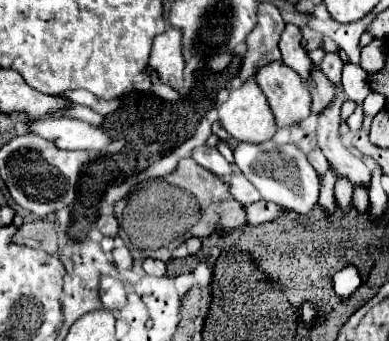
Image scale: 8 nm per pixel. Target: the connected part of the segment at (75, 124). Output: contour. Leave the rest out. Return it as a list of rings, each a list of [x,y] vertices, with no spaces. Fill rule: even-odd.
[[[50,117],[30,123],[32,133],[42,135],[62,149],[94,149],[102,151],[112,143],[112,137],[102,129],[86,121],[72,117]]]

